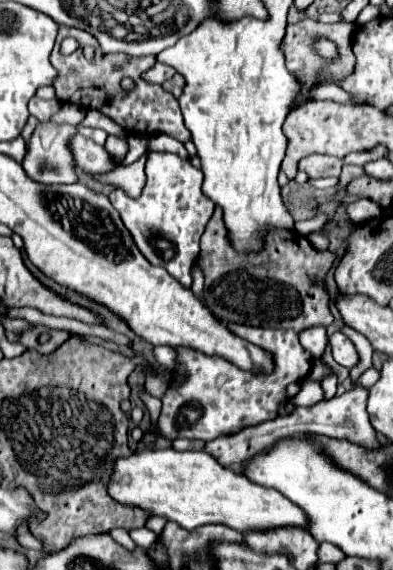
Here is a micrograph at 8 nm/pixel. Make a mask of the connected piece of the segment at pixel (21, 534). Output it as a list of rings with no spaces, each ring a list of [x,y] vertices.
[[[22,522],[18,528],[16,528],[16,540],[18,544],[22,544],[24,548],[40,548],[42,544],[38,544],[38,540],[30,534],[30,530],[26,528],[26,522]]]

